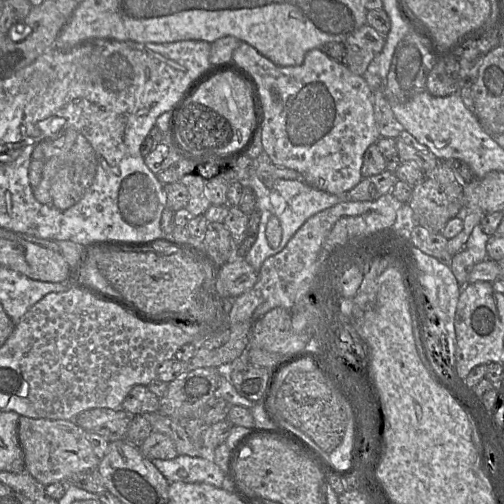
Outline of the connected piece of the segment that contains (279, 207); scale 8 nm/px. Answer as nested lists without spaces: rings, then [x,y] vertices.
[[[263,151],[256,159],[253,159],[249,177],[242,182],[243,186],[250,186],[255,192],[256,209],[260,211],[261,215],[257,238],[244,257],[258,272],[268,257],[283,250],[308,218],[344,201],[343,197],[313,188],[305,181],[269,177],[268,164],[271,163],[270,158]]]

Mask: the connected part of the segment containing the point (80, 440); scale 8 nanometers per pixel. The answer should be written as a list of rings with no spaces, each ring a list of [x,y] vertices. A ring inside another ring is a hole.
[[[20,416],[18,440],[24,453],[25,470],[45,487],[55,482],[68,485],[75,474],[98,469],[100,463],[87,438],[87,432],[74,421]]]

